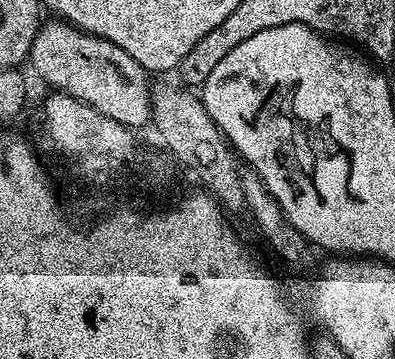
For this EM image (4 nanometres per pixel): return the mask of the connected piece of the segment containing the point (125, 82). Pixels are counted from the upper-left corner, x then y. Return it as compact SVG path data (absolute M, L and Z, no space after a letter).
M63 20L45 21L40 31L34 36L34 44L28 53L30 66L36 69L36 74L55 93L65 94L90 108L94 112L102 112L102 116L110 116L110 120L118 120L118 124L129 128L148 126L152 120L152 91L150 89L149 71L138 64L138 60L131 58L118 44L110 44L110 40L99 38L93 34L86 34L77 26L72 26Z

